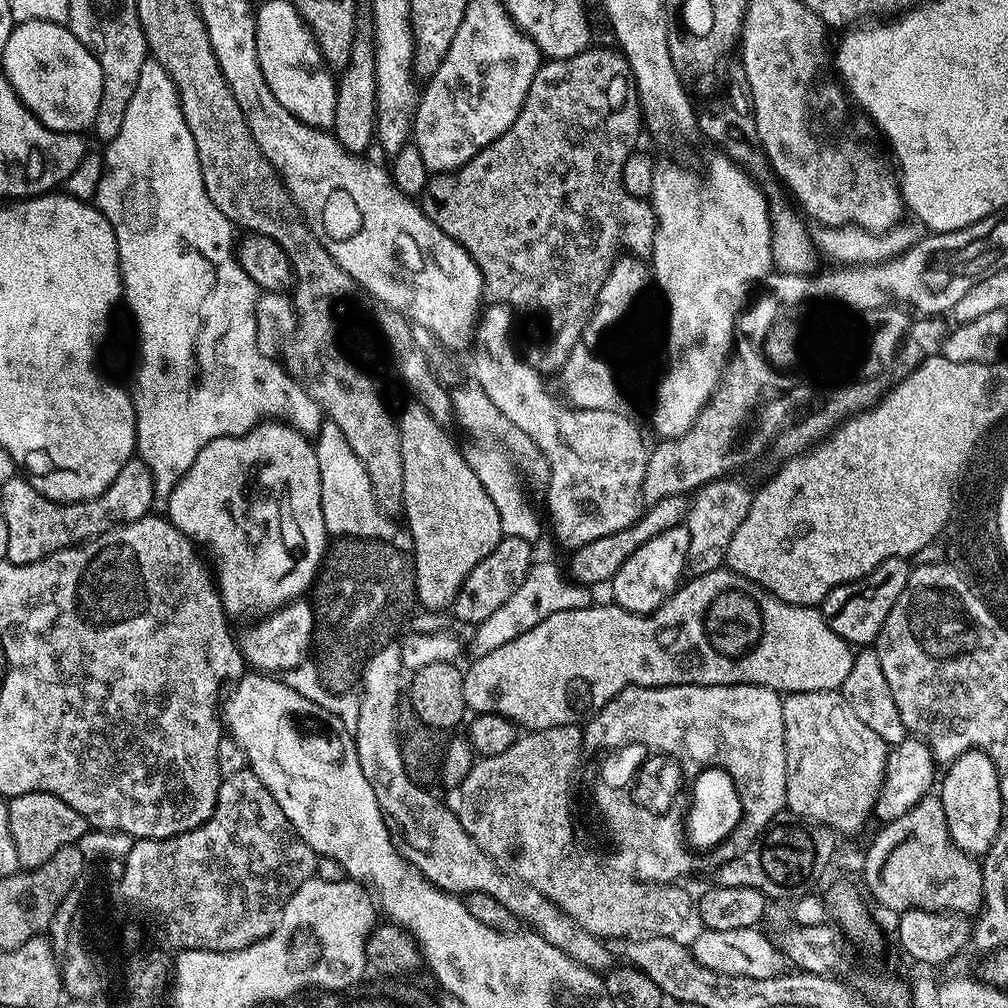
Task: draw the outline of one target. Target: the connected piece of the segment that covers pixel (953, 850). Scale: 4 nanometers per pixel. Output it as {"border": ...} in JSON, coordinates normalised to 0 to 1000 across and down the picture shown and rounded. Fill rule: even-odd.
{"border":[[[920,788],[894,811],[901,827],[897,827],[897,839],[883,851],[885,857],[881,855],[877,863],[875,895],[879,895],[879,903],[895,906],[895,899],[911,895],[915,883],[919,883],[923,885],[923,897],[933,899],[933,906],[963,910],[976,895],[976,869],[970,869],[976,863],[971,852],[960,855],[958,851],[964,848],[945,835],[932,789]]]}

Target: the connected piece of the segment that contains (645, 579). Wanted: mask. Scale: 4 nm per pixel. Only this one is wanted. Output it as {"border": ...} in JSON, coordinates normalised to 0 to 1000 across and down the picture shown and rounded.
{"border":[[[682,523],[657,526],[655,530],[633,542],[633,546],[629,546],[629,550],[625,550],[621,558],[617,558],[613,569],[609,569],[605,576],[606,594],[626,607],[650,608],[676,578],[675,570],[680,570],[684,546],[685,530]]]}

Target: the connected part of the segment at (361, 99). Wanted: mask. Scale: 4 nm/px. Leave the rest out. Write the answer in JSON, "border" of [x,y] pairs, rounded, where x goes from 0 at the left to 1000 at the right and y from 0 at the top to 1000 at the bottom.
{"border":[[[368,23],[356,25],[351,46],[347,50],[347,62],[336,72],[333,84],[333,104],[327,128],[333,140],[345,151],[364,152],[374,134],[375,108],[373,105],[373,41]]]}

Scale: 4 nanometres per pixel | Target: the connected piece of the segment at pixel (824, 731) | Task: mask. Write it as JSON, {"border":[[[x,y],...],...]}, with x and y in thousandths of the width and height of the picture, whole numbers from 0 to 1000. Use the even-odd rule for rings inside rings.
{"border":[[[797,687],[782,688],[777,691],[778,695],[778,726],[781,736],[781,803],[785,804],[793,813],[809,815],[816,820],[825,822],[826,826],[833,825],[849,825],[861,813],[861,809],[870,801],[871,795],[874,793],[874,786],[877,782],[878,766],[881,760],[881,749],[883,747],[882,739],[877,737],[874,730],[867,724],[863,724],[863,720],[859,720],[859,716],[855,716],[851,712],[851,708],[847,708],[847,704],[839,696],[839,692],[832,687],[813,687],[811,690],[799,690]]]}

